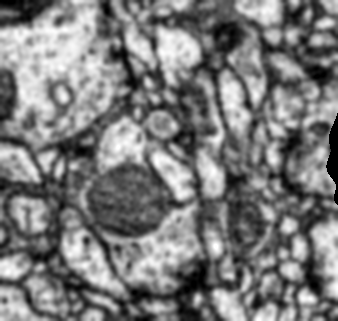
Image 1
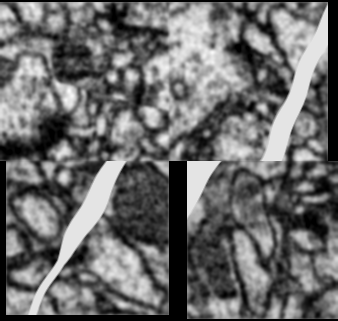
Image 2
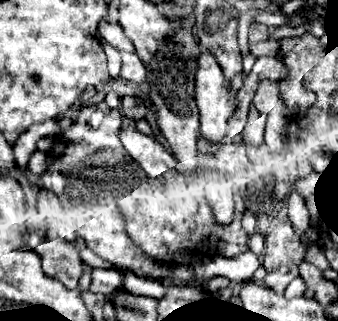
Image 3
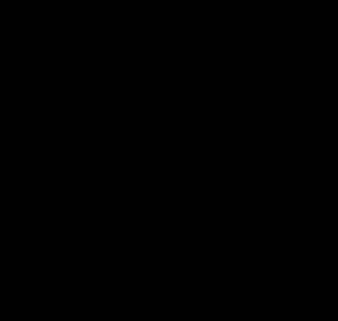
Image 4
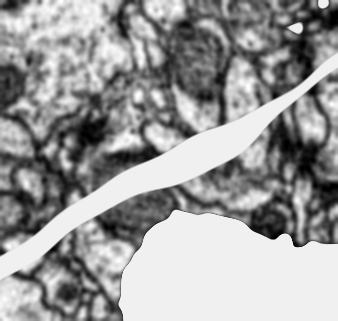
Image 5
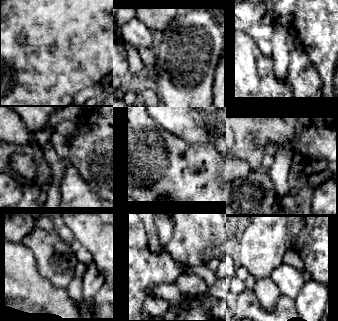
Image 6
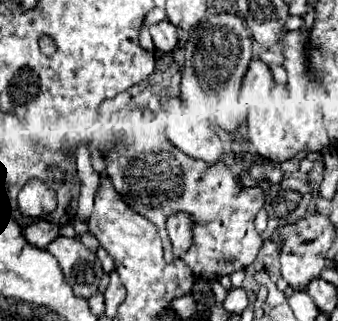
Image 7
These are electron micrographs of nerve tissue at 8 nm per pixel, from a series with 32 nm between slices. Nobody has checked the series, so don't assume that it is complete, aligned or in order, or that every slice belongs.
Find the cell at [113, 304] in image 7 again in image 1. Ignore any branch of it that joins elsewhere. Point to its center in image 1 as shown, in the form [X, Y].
[94, 316]

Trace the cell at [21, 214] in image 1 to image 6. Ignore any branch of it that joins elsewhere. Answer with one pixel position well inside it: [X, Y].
[24, 165]

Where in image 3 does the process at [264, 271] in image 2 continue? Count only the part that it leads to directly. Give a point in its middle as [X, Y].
[216, 103]

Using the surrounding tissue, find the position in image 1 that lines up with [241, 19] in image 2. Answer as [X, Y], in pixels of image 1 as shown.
[124, 26]

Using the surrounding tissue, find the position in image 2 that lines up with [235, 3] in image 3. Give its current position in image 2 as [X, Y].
[262, 174]

